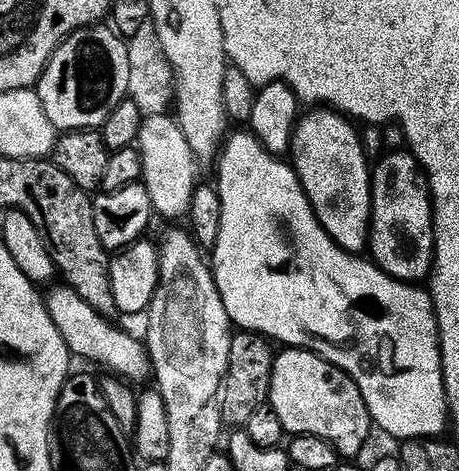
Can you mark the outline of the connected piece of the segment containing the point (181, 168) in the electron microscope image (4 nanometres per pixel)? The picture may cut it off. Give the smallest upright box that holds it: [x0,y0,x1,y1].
[136,112,196,218]

